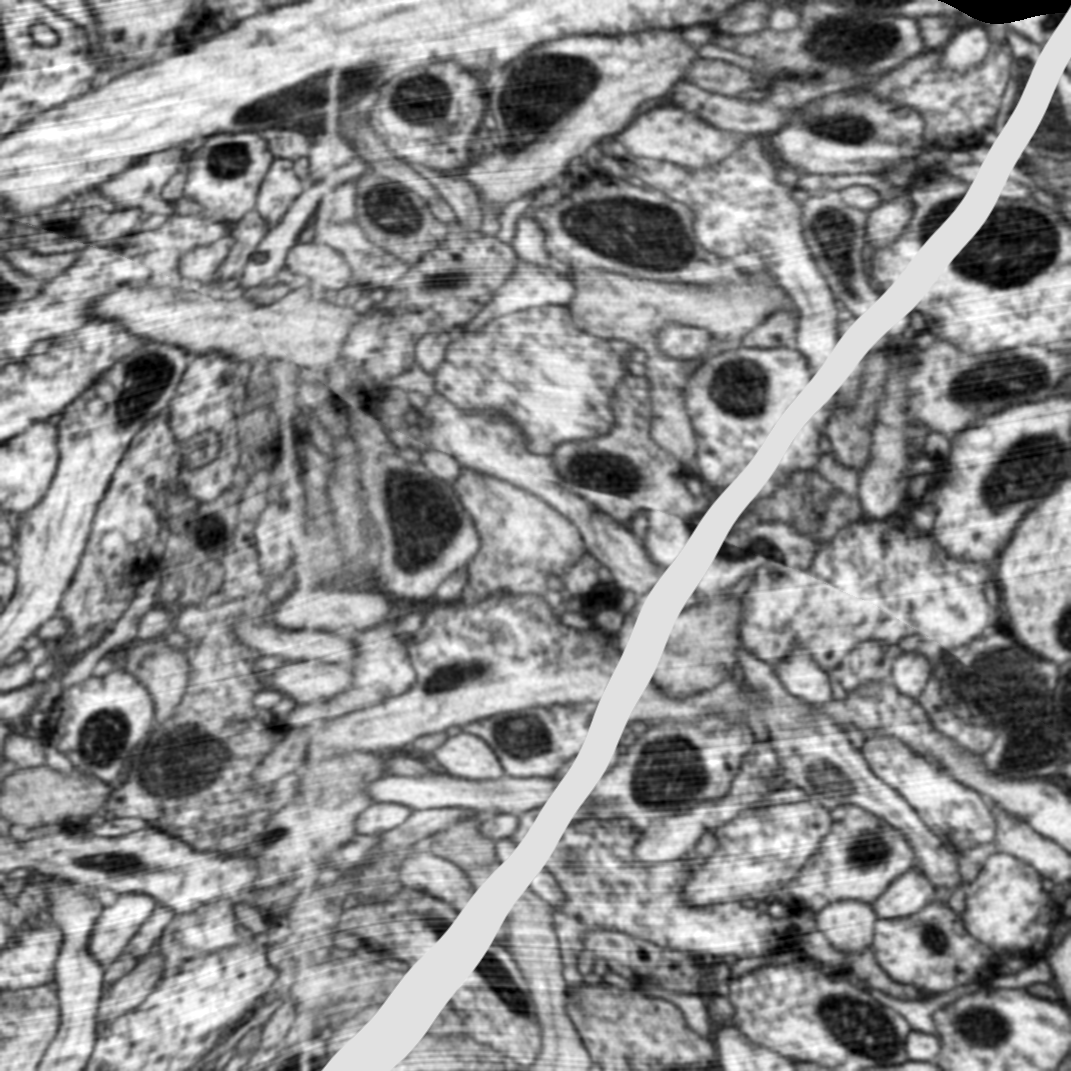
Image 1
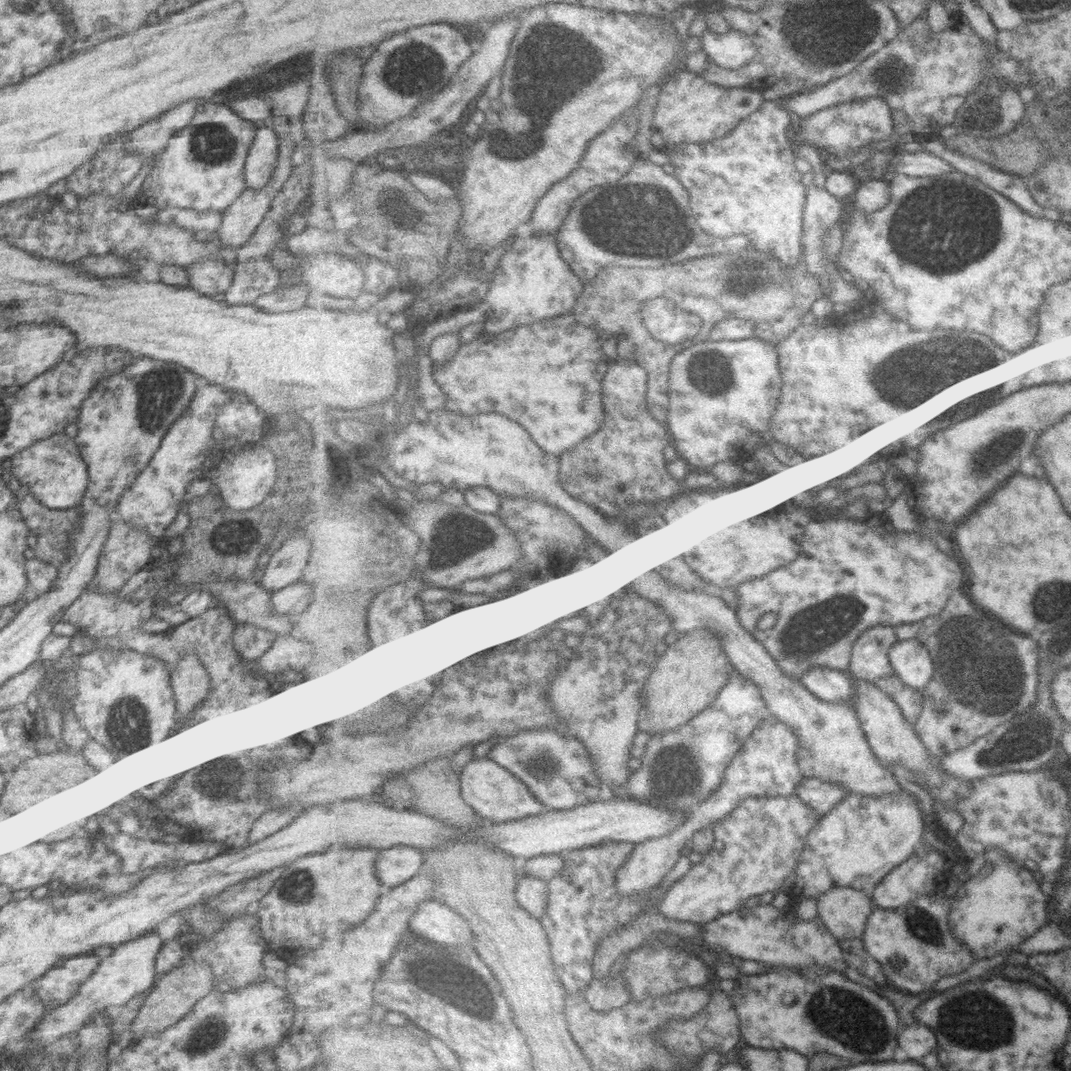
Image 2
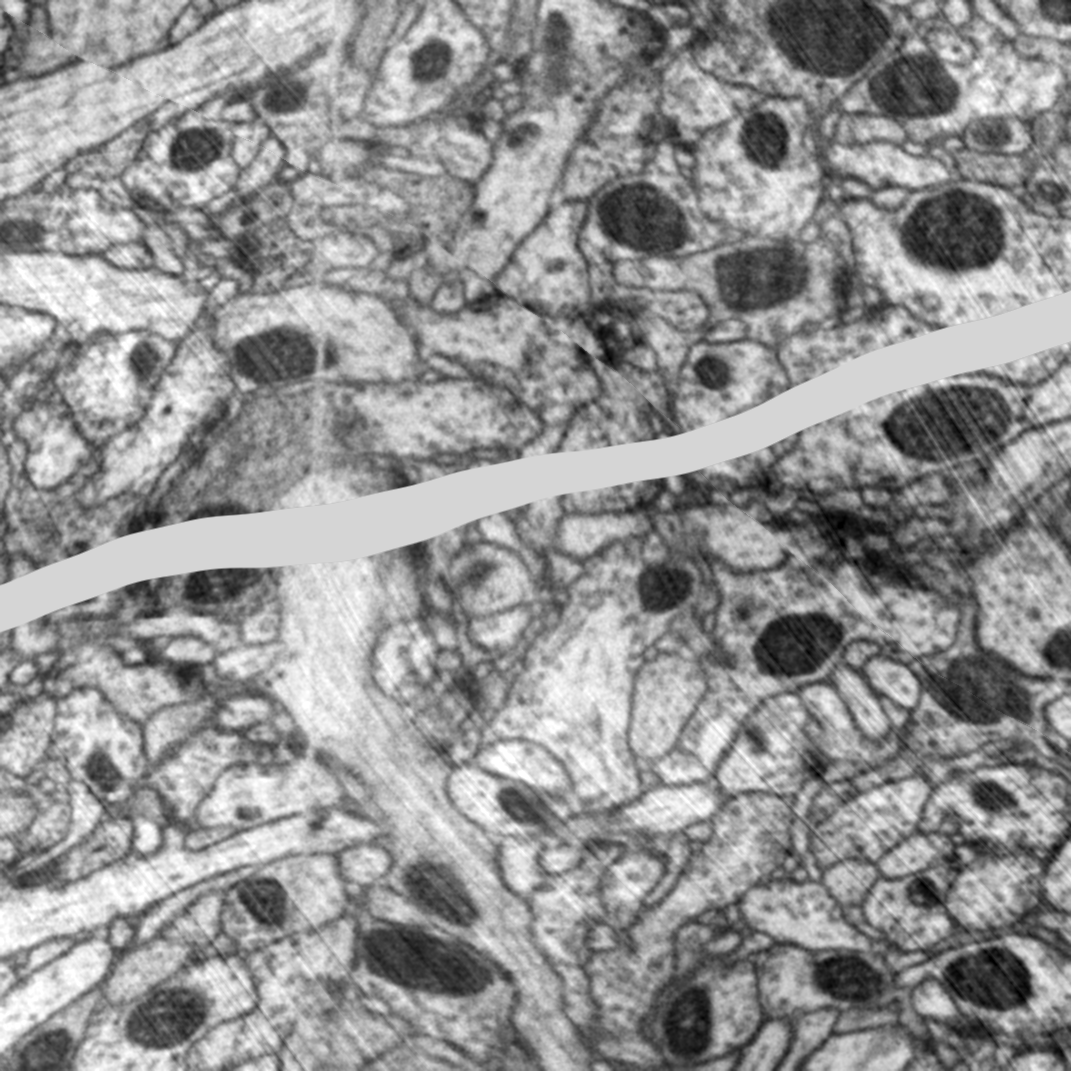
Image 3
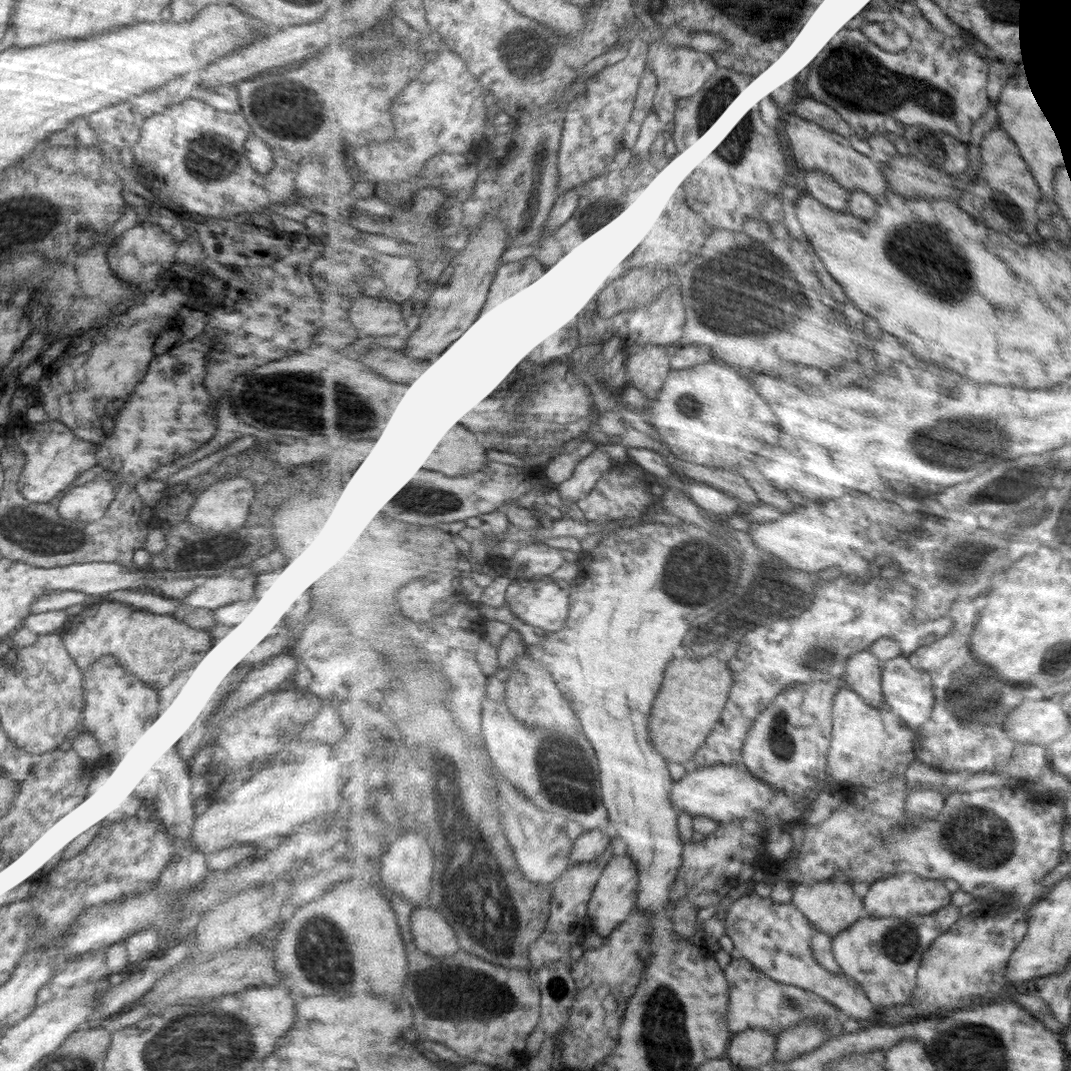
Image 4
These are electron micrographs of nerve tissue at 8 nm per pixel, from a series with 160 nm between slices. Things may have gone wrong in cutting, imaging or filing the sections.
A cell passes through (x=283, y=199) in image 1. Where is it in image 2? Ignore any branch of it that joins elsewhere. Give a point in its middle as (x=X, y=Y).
(x=260, y=159)

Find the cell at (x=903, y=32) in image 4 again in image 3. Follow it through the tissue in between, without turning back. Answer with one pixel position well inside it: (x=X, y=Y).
(x=957, y=49)

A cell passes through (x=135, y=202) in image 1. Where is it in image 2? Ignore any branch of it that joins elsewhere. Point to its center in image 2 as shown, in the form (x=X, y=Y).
(x=149, y=139)

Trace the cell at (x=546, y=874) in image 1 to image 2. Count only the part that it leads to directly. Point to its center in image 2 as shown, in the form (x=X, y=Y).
(x=532, y=894)

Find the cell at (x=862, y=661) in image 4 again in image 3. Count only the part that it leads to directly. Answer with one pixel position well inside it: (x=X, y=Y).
(x=868, y=714)

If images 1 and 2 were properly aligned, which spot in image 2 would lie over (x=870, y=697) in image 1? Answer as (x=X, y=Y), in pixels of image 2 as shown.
(x=870, y=683)

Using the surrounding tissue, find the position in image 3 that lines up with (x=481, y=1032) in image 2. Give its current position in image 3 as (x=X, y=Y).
(x=467, y=1021)

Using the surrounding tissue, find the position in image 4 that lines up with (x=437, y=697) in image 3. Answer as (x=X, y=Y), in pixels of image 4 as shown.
(x=475, y=640)

